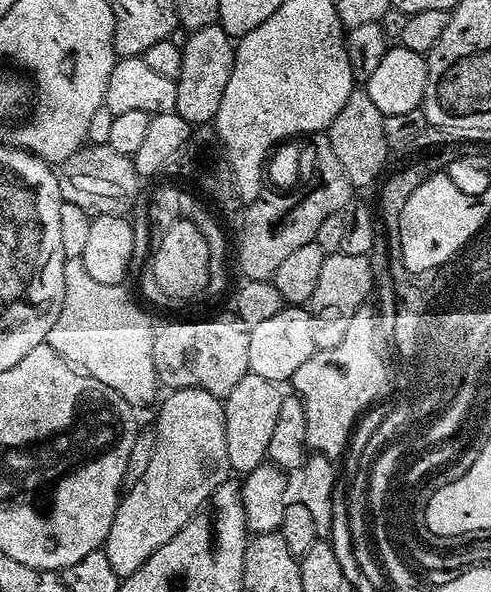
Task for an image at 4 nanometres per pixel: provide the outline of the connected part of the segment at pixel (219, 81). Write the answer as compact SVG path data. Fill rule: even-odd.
M218 23L201 27L190 34L183 49L181 75L175 83L177 87L175 112L192 127L214 122L221 107L221 95L225 95L225 83L229 83L231 69L235 66L235 50L233 39Z

